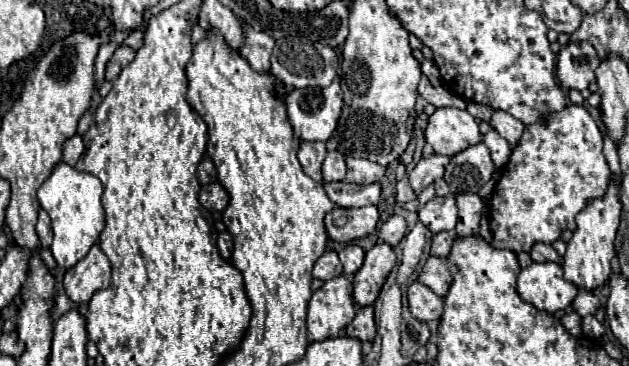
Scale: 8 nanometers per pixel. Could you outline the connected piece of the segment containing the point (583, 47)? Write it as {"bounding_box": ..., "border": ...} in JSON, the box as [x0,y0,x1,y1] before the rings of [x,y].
{"bounding_box":[556,42,600,90],"border":[[[570,42],[558,54],[556,76],[562,88],[584,90],[590,82],[594,82],[594,70],[600,58],[596,50],[588,42]]]}

